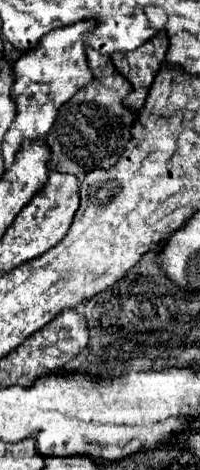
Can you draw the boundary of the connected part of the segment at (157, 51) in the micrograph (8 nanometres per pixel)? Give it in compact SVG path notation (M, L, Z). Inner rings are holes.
M159 32L149 42L139 46L137 50L111 56L113 66L133 86L129 98L125 98L125 102L123 102L123 106L129 108L131 112L139 112L143 108L145 98L147 98L147 90L149 90L153 78L157 76L159 68L163 68L167 48L169 48L167 36L163 32Z

